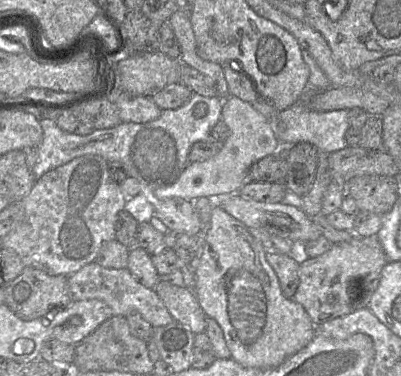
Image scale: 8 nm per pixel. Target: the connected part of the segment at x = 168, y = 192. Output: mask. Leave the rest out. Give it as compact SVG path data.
M228 96L222 103L221 120L228 127L229 136L217 154L205 161L189 163L174 183L154 191L157 199L182 198L193 202L199 197L218 198L238 193L247 181L250 167L278 150L279 141L273 128L250 103Z

